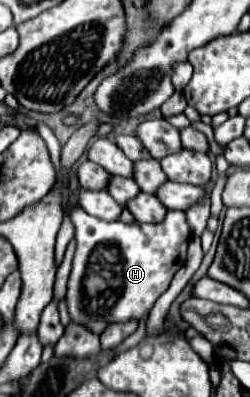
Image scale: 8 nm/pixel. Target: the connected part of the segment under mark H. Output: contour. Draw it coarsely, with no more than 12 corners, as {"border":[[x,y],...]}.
{"border":[[72,206],[72,322],[140,320],[186,262],[190,226]]}

